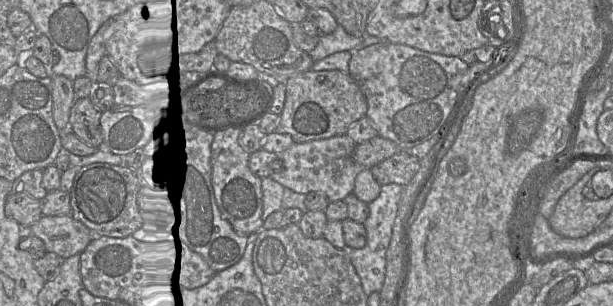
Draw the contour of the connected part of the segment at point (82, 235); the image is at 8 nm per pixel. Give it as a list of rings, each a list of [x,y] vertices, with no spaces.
[[[42,216],[25,229],[39,237],[47,252],[53,252],[63,259],[81,254],[93,240],[92,232],[72,216]]]

